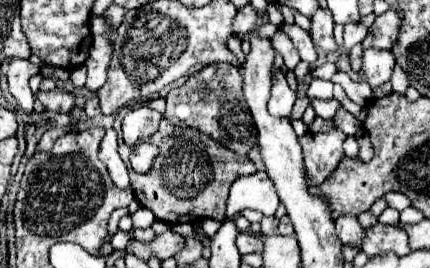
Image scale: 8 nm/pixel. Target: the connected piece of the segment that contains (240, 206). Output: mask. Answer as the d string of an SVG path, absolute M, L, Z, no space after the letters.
M257 172L233 182L225 216L231 218L245 208L257 210L265 216L275 216L277 206L279 196L275 192L275 184L271 184L271 178L265 172Z

